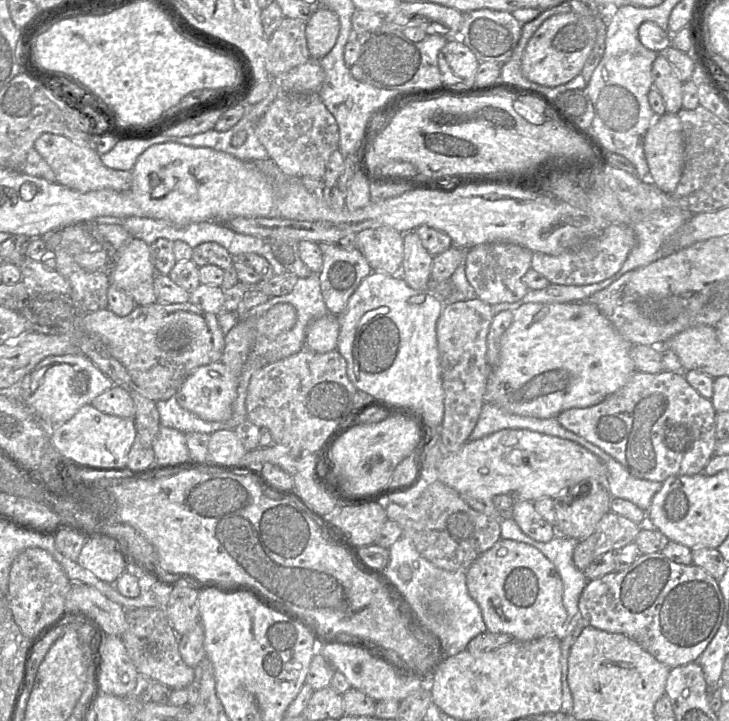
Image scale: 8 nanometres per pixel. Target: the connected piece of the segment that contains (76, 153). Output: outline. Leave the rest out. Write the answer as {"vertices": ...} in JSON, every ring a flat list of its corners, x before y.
{"vertices":[[44,133,34,143,36,151,51,167,56,182,78,192,90,192,101,189,126,191,132,185,131,171,114,170,106,167,94,146,81,146,60,135]]}

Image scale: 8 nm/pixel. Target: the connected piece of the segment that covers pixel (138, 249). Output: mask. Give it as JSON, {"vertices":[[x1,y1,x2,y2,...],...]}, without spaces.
{"vertices":[[133,237,117,251,109,278,110,283,130,295,137,306,145,306,157,302,153,285,155,273,150,246]]}

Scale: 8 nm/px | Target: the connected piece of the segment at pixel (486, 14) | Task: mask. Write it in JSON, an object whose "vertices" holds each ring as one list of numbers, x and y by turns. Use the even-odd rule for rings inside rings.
{"vertices":[[485,8,463,14,460,40,480,63,505,63,519,42,522,24,506,11]]}

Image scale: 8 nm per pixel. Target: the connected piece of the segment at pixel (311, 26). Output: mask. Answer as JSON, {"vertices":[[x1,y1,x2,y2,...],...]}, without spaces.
{"vertices":[[321,6,306,21,306,38,312,58,321,59,335,46,340,32,338,15,331,9]]}

